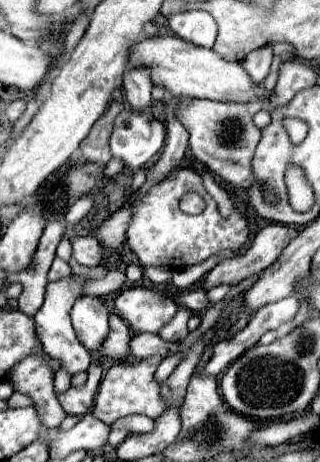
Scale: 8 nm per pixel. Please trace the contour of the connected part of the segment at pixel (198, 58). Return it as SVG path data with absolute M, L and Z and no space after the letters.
M152 37L144 39L140 45L132 49L128 67L150 67L152 71L152 83L162 85L172 95L178 97L202 97L202 99L214 99L214 101L234 101L234 103L246 103L246 101L266 101L270 95L262 85L254 85L250 81L250 75L246 69L242 69L242 63L238 61L226 61L214 53L214 49L198 47L194 43L182 41L180 37Z

